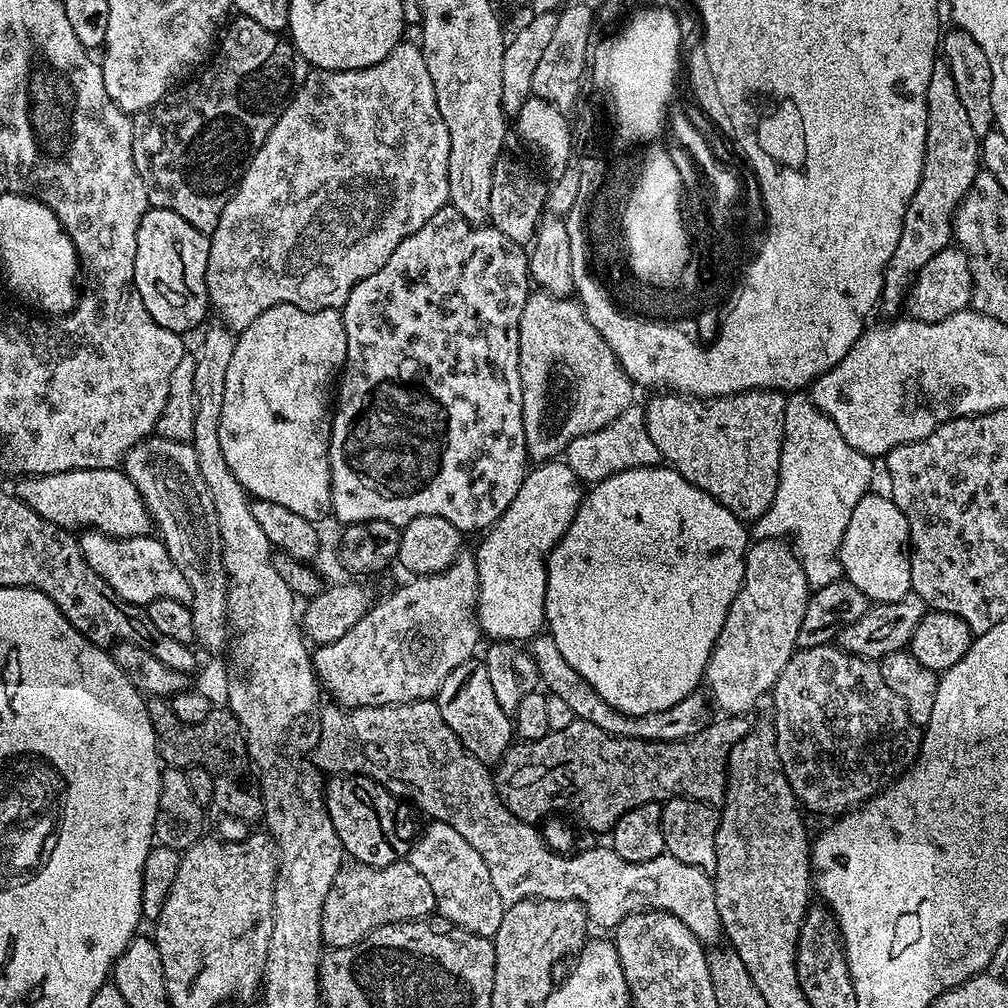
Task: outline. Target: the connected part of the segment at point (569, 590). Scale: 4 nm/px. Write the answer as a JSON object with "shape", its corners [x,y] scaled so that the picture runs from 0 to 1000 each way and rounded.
{"shape":[[[666,462],[649,464],[626,464],[611,468],[605,474],[593,477],[582,485],[575,498],[575,504],[569,510],[569,518],[562,526],[562,530],[544,549],[544,580],[542,581],[542,601],[540,614],[542,623],[554,637],[554,645],[589,685],[605,700],[626,710],[633,708],[649,708],[657,704],[665,704],[665,700],[677,696],[686,687],[691,686],[698,675],[698,666],[702,660],[704,649],[708,645],[708,637],[712,637],[712,629],[716,629],[716,617],[720,617],[720,609],[724,609],[724,601],[738,580],[738,555],[744,543],[739,517],[733,516],[720,502],[716,502],[702,488],[688,482],[677,470],[673,470]]]}

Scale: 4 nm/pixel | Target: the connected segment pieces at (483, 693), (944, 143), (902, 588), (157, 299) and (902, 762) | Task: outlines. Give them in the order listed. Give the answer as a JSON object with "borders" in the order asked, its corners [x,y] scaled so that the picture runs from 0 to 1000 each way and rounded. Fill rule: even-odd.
{"borders":[[[[469,653],[458,657],[431,691],[431,696],[438,704],[438,712],[446,724],[458,736],[458,740],[470,752],[485,760],[495,759],[510,737],[510,714],[505,706],[494,700],[494,692],[486,681],[479,654]]],[[[935,58],[929,59],[927,69],[923,69],[919,109],[919,153],[915,177],[911,181],[911,188],[907,188],[907,196],[903,196],[903,204],[899,204],[895,236],[891,236],[887,252],[883,252],[883,260],[877,269],[877,283],[873,289],[871,306],[872,309],[877,309],[881,313],[878,314],[881,315],[888,314],[892,311],[889,309],[898,305],[901,288],[913,266],[919,264],[919,260],[923,260],[927,252],[945,241],[944,216],[948,212],[952,197],[959,192],[966,177],[974,169],[973,136],[968,135],[966,128],[962,126],[962,117],[946,85],[946,73],[942,73],[942,65]]],[[[884,491],[856,492],[851,502],[847,502],[847,510],[843,510],[839,530],[835,530],[833,563],[836,574],[851,581],[851,585],[855,585],[855,589],[859,589],[862,596],[870,599],[891,597],[891,593],[905,586],[904,561],[899,510],[891,506]]],[[[148,205],[147,211],[141,216],[137,224],[137,240],[133,252],[133,280],[145,308],[149,308],[149,315],[153,315],[157,323],[170,329],[186,331],[189,325],[197,326],[203,320],[202,313],[207,313],[208,310],[204,288],[206,240],[207,235],[203,231],[192,228],[192,224],[188,224],[185,216],[177,216],[173,208]]],[[[824,638],[808,641],[807,643],[796,643],[787,647],[784,657],[780,657],[776,669],[772,669],[770,682],[764,688],[765,694],[766,702],[770,705],[768,717],[770,720],[770,743],[774,753],[774,763],[777,764],[778,770],[784,776],[786,786],[789,788],[791,795],[799,803],[802,801],[804,805],[811,806],[813,810],[832,812],[837,807],[845,805],[846,802],[853,801],[853,799],[864,794],[872,786],[876,786],[881,779],[886,778],[890,770],[894,770],[895,767],[901,765],[905,761],[905,756],[908,754],[909,749],[913,747],[914,723],[906,719],[895,692],[891,692],[891,688],[887,688],[887,685],[883,685],[883,681],[879,681],[879,677],[873,668],[872,658],[868,655],[860,655],[854,651],[837,647],[833,642],[826,641]]]]}

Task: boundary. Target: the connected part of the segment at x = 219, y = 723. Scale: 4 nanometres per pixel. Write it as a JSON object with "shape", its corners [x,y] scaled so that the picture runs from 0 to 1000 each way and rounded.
{"shape":[[[163,692],[146,695],[149,720],[153,720],[155,746],[164,759],[186,764],[189,761],[202,762],[212,772],[210,798],[218,806],[234,813],[257,814],[262,808],[262,791],[258,788],[258,775],[252,769],[242,725],[236,712],[225,701],[215,701],[200,716],[186,718],[173,708],[170,697]]]}

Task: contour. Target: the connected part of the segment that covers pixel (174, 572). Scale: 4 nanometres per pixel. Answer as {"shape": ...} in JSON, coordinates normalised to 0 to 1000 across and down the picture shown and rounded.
{"shape":[[[83,526],[78,529],[77,535],[89,565],[93,565],[93,569],[97,569],[97,573],[101,573],[101,577],[105,577],[109,581],[109,585],[113,585],[113,589],[120,591],[127,599],[146,601],[157,593],[173,593],[173,597],[189,600],[188,577],[185,577],[181,565],[177,565],[173,554],[169,554],[165,542],[154,531],[117,534],[116,532],[106,532],[104,528]]]}

